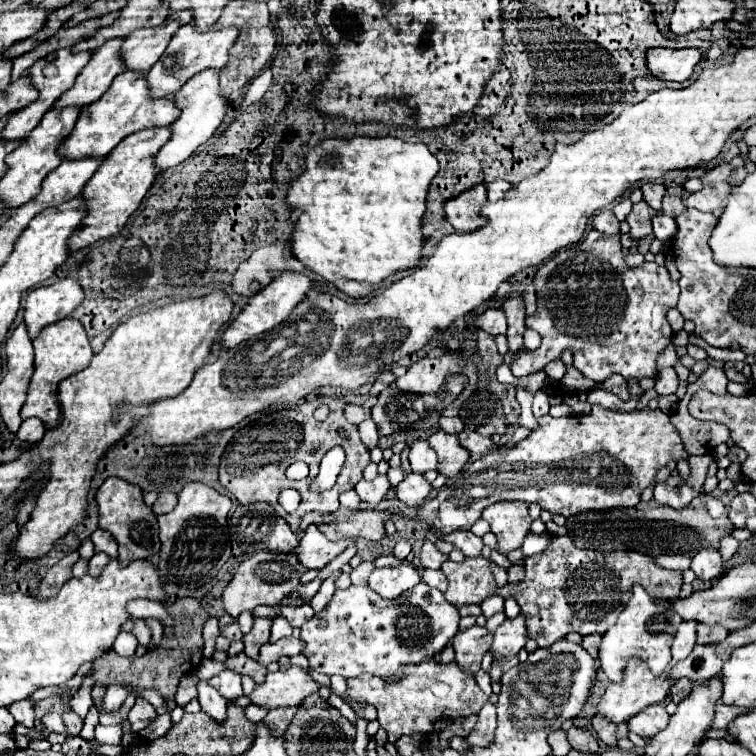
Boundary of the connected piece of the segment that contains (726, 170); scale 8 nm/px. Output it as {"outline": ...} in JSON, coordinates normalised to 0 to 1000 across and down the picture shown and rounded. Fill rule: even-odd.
{"outline":[[[972,206],[967,214],[935,225],[930,233],[930,249],[911,257],[906,265],[909,275],[922,275],[927,280],[954,280],[964,265],[967,246],[980,241],[988,233],[980,206]]]}

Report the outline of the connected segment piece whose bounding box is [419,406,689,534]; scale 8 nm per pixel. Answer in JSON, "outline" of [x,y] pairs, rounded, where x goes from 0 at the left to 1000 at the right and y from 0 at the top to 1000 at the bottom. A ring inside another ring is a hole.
{"outline":[[[784,537],[776,550],[731,553],[724,548],[713,553],[713,566],[679,593],[652,595],[644,603],[623,611],[607,630],[591,635],[581,653],[554,672],[554,685],[565,693],[573,693],[586,706],[594,706],[602,701],[620,701],[636,685],[639,672],[663,661],[689,661],[697,667],[708,664],[718,675],[745,683],[766,680],[774,675],[803,675],[821,669],[832,672],[845,667],[848,651],[864,638],[874,616],[882,616],[888,610],[909,608],[910,604],[896,569],[885,558],[885,550],[872,540],[819,545]]]}

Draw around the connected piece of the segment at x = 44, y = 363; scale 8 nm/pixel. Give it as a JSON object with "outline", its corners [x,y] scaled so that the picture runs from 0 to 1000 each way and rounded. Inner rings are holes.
{"outline":[[[86,421],[86,423],[78,423],[75,429],[60,431],[54,437],[54,442],[44,450],[44,458],[46,458],[46,492],[38,505],[36,529],[33,529],[33,537],[28,540],[28,550],[30,553],[49,550],[57,556],[57,561],[62,566],[73,566],[81,558],[78,532],[73,524],[75,508],[83,500],[110,489],[112,481],[118,481],[118,476],[123,474],[123,463],[120,463],[118,447],[112,442],[112,431],[99,421]]]}

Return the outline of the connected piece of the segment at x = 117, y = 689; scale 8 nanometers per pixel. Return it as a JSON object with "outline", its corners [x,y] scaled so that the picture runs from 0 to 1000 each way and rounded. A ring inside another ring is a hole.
{"outline":[[[144,907],[142,910],[142,918],[139,918],[139,923],[136,923],[136,939],[139,942],[152,942],[160,931],[163,931],[163,926],[171,921],[171,913],[163,907]]]}

